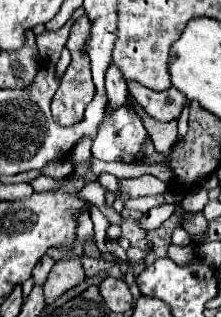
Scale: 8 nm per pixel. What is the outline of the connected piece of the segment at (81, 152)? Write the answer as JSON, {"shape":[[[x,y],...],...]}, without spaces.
{"shape":[[[82,138],[76,146],[74,146],[74,150],[72,150],[72,154],[70,154],[70,162],[72,162],[72,166],[76,168],[80,162],[88,162],[92,156],[90,156],[90,144],[92,144],[92,140],[90,138]]]}

